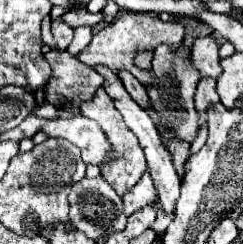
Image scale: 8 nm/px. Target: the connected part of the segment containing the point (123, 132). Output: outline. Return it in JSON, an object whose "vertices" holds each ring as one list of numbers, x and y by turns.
{"vertices":[[102,87,96,91,96,95,90,101,86,101,84,105,80,105,80,111,88,119,94,119,102,127,104,135,108,137,108,141,112,145,112,151,108,153,108,161,102,163,102,177,106,181,110,181,110,185,114,185,114,189,116,189,116,193,120,197,124,197,124,193,130,191,136,185,136,181,140,181,140,177,146,171,144,151,140,149,140,145,136,141,136,135,124,125,124,119,120,117,120,111,112,105,112,99,106,95,106,91]]}

